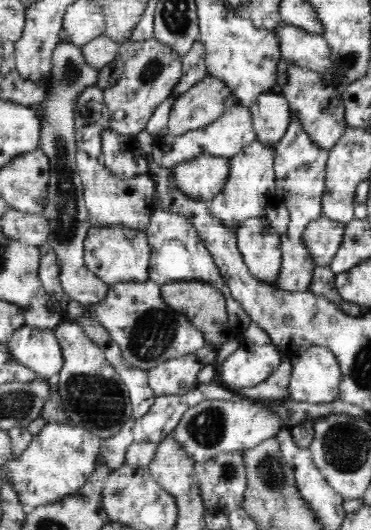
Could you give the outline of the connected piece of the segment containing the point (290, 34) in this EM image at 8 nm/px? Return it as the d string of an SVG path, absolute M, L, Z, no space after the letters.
M284 22L273 32L280 42L281 56L288 64L317 73L332 70L334 61L330 59L330 48L322 35L308 33Z

